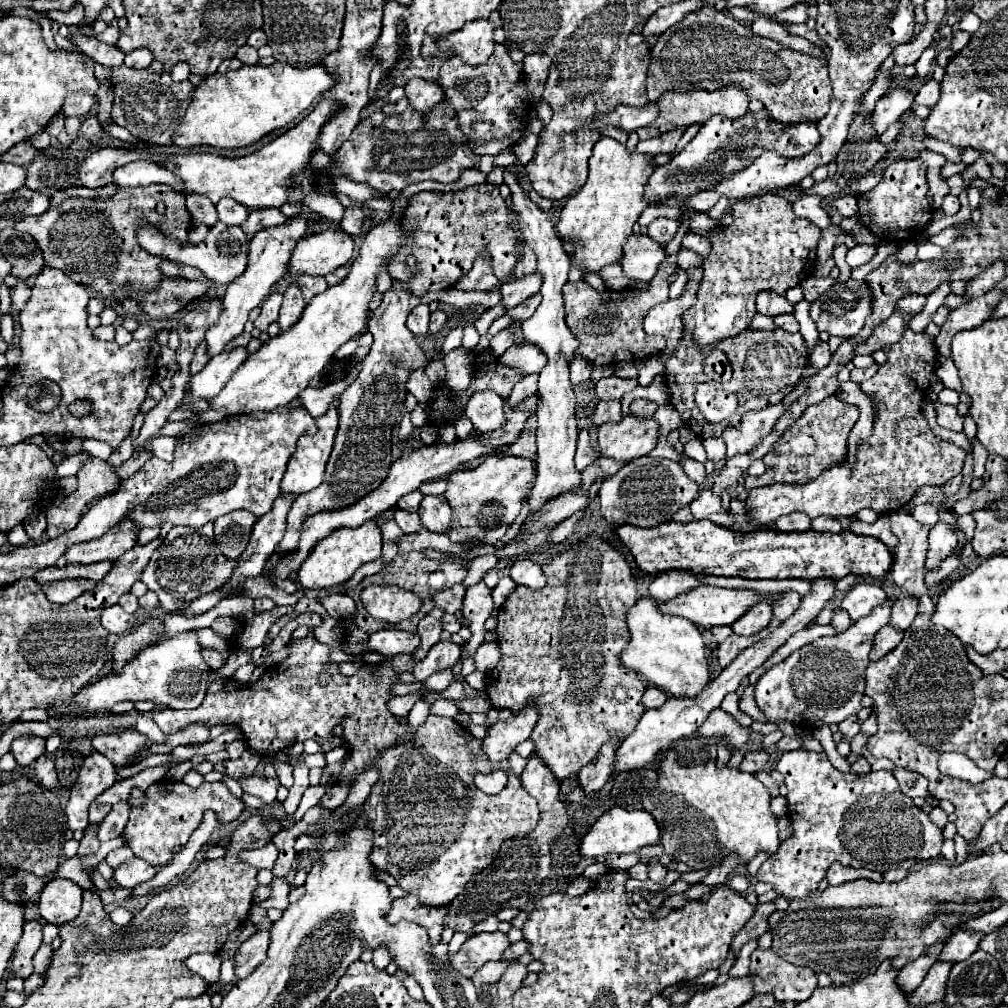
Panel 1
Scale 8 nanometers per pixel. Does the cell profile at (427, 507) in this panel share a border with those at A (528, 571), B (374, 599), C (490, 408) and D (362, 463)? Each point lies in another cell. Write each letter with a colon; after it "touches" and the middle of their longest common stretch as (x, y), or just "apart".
A: apart
B: apart
C: apart
D: apart

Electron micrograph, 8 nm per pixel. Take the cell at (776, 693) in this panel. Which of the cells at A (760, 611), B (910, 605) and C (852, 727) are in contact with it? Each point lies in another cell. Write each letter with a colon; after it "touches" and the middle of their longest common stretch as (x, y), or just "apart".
A: apart
B: touches (890, 611)
C: touches (846, 718)

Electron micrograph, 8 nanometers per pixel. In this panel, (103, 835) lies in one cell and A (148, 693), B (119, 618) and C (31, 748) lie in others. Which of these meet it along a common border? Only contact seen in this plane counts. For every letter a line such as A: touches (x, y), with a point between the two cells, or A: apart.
A: apart
B: apart
C: apart

